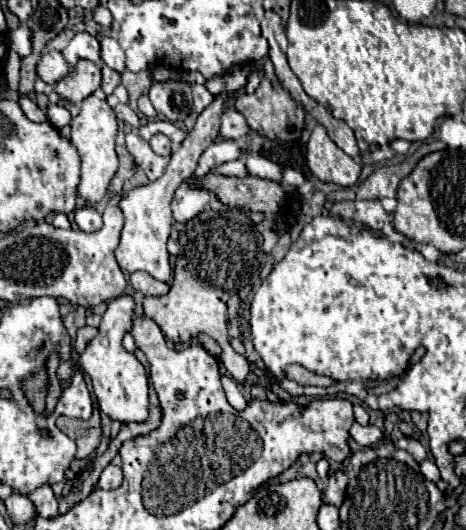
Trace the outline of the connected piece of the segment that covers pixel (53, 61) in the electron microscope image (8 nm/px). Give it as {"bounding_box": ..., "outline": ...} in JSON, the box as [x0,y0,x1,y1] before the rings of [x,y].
{"bounding_box":[37,52,69,84],"outline":[[[47,52],[41,56],[39,64],[37,64],[37,76],[47,82],[47,84],[57,84],[57,80],[65,78],[69,74],[69,66],[65,62],[65,58],[61,56],[61,52]]]}

